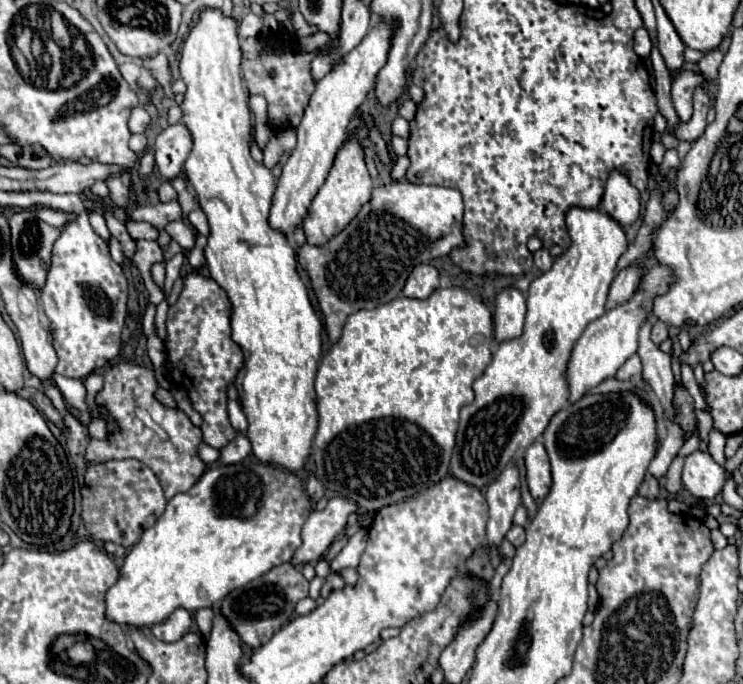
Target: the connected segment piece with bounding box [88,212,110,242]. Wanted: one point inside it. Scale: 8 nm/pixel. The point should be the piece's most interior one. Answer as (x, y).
(96, 220)

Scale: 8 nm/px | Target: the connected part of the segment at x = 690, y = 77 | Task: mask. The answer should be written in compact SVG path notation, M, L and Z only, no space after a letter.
M680 70L678 74L674 74L672 102L682 122L688 122L688 118L692 118L692 92L696 84L702 80L704 80L702 74L694 74L688 70Z

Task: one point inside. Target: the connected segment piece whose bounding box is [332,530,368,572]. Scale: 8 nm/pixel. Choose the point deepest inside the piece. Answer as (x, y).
(350, 556)

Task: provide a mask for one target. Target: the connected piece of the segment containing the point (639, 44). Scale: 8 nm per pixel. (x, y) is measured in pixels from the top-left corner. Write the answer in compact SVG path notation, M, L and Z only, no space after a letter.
M644 26L634 32L634 50L640 58L648 58L652 52L652 38Z

